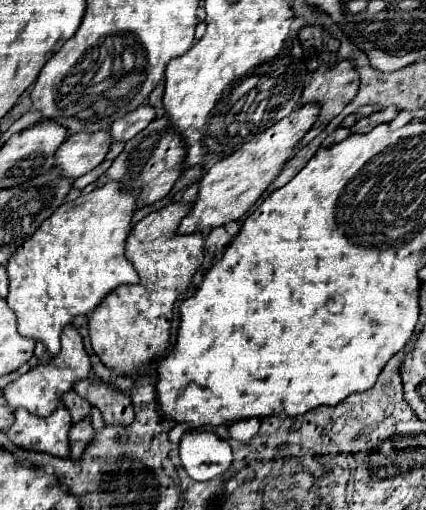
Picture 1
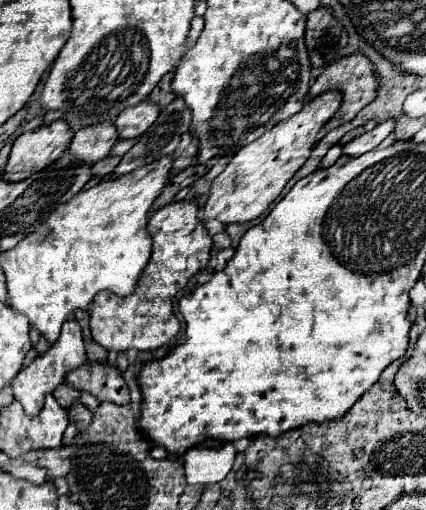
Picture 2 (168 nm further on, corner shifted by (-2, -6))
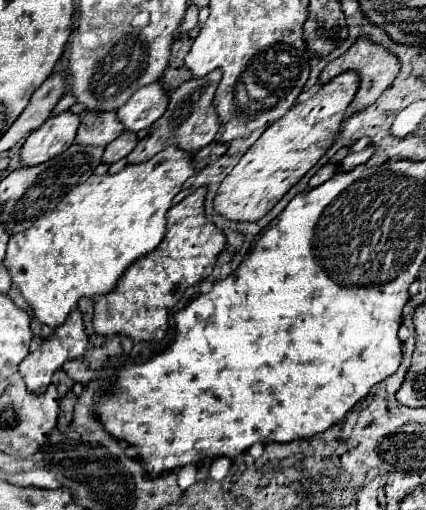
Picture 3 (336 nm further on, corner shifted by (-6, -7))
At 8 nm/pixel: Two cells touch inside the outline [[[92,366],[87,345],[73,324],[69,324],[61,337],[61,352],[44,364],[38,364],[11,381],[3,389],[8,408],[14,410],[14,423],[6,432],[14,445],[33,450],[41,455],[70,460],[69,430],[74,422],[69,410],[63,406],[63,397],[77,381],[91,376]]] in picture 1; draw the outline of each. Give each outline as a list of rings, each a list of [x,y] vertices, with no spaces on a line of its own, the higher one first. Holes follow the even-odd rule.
[[[69,324],[61,337],[61,352],[44,364],[38,364],[21,375],[18,379],[11,381],[3,389],[3,395],[10,410],[24,408],[31,413],[47,417],[63,404],[63,397],[77,381],[91,376],[92,366],[88,354],[87,345],[84,344],[81,334],[73,324]]]
[[[63,404],[47,417],[20,408],[14,409],[13,426],[6,432],[16,446],[70,460],[69,430],[73,425],[71,414]]]

